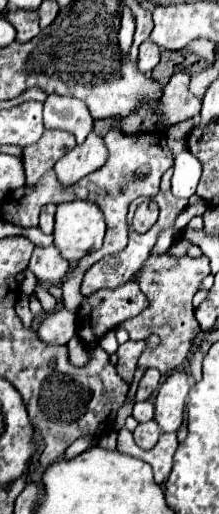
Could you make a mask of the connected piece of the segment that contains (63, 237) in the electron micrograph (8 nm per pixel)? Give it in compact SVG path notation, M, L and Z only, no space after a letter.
M68 201L60 203L56 209L56 229L54 229L54 245L60 249L64 259L82 259L88 251L96 251L103 244L106 223L102 211L96 203L90 201Z

